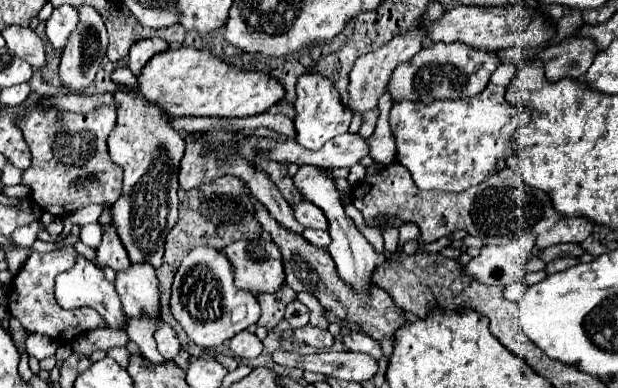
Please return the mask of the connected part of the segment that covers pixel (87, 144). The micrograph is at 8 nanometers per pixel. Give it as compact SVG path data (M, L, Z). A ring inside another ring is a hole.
M30 92L30 96L24 102L26 114L16 118L16 126L22 130L24 140L30 146L32 152L32 164L28 170L22 172L22 182L24 186L30 188L30 198L46 212L54 216L66 216L70 212L76 212L84 206L90 204L114 204L120 196L122 190L122 170L110 162L110 156L106 154L106 138L110 130L114 128L114 118L116 110L112 106L100 106L88 114L76 114L60 108L40 108L40 100L46 96Z

